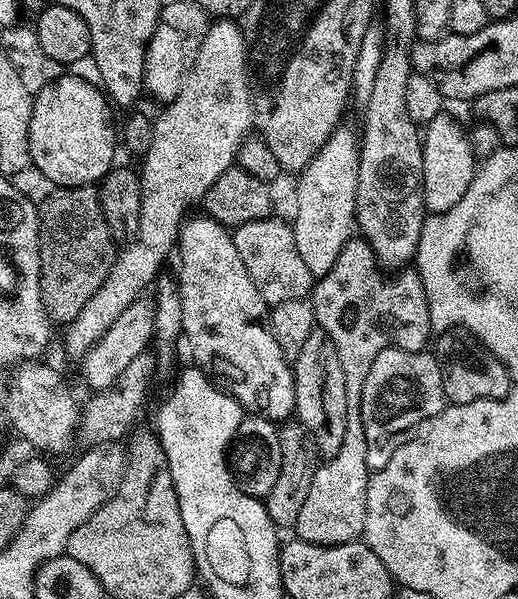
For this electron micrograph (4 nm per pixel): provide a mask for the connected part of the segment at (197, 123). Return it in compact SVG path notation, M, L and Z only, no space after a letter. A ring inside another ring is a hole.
M218 17L207 26L202 37L200 49L194 55L194 65L182 81L182 88L177 97L161 108L162 112L154 119L154 136L152 149L141 160L140 168L141 196L139 233L136 241L125 244L117 252L112 269L96 293L88 299L88 305L70 323L65 324L66 351L74 358L81 360L104 337L104 333L128 309L128 305L143 298L142 290L153 284L163 270L162 261L175 250L178 233L182 230L186 210L202 199L212 189L212 185L229 167L235 166L238 149L251 134L254 127L254 100L250 98L251 76L248 74L248 48L246 38L242 36L242 27L233 18Z

